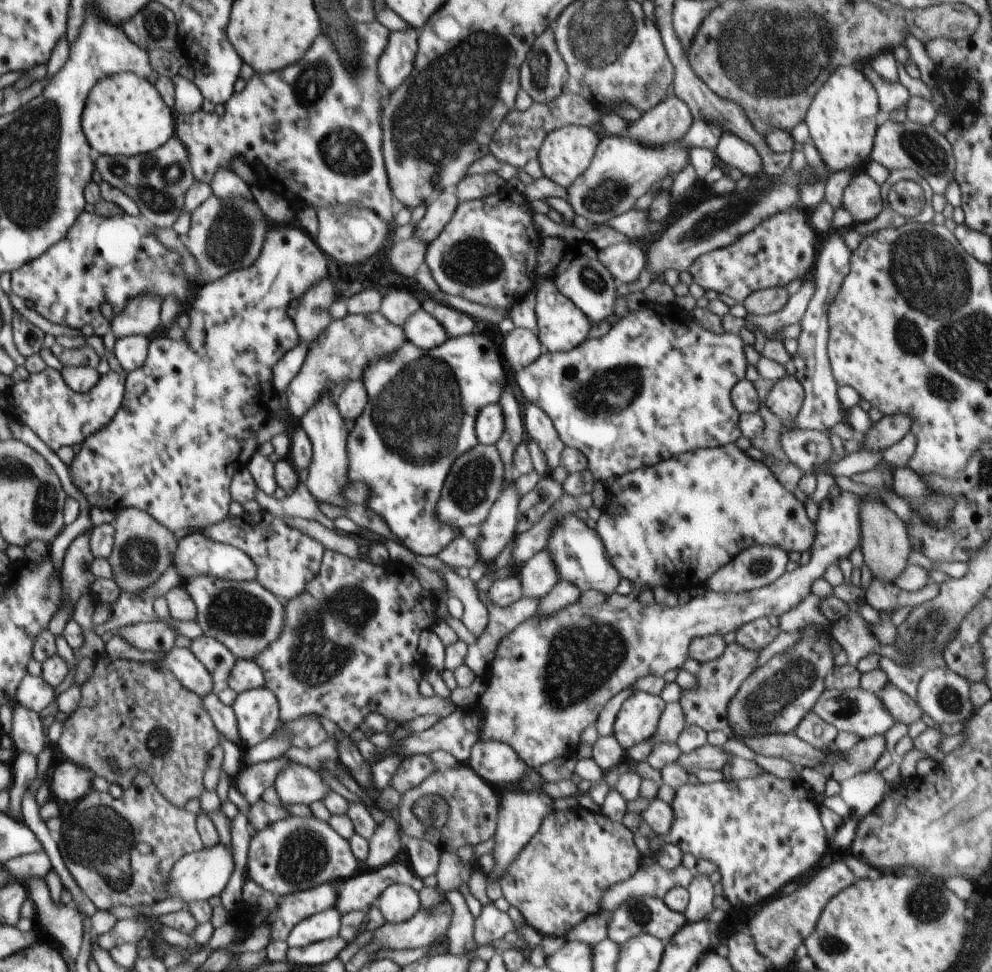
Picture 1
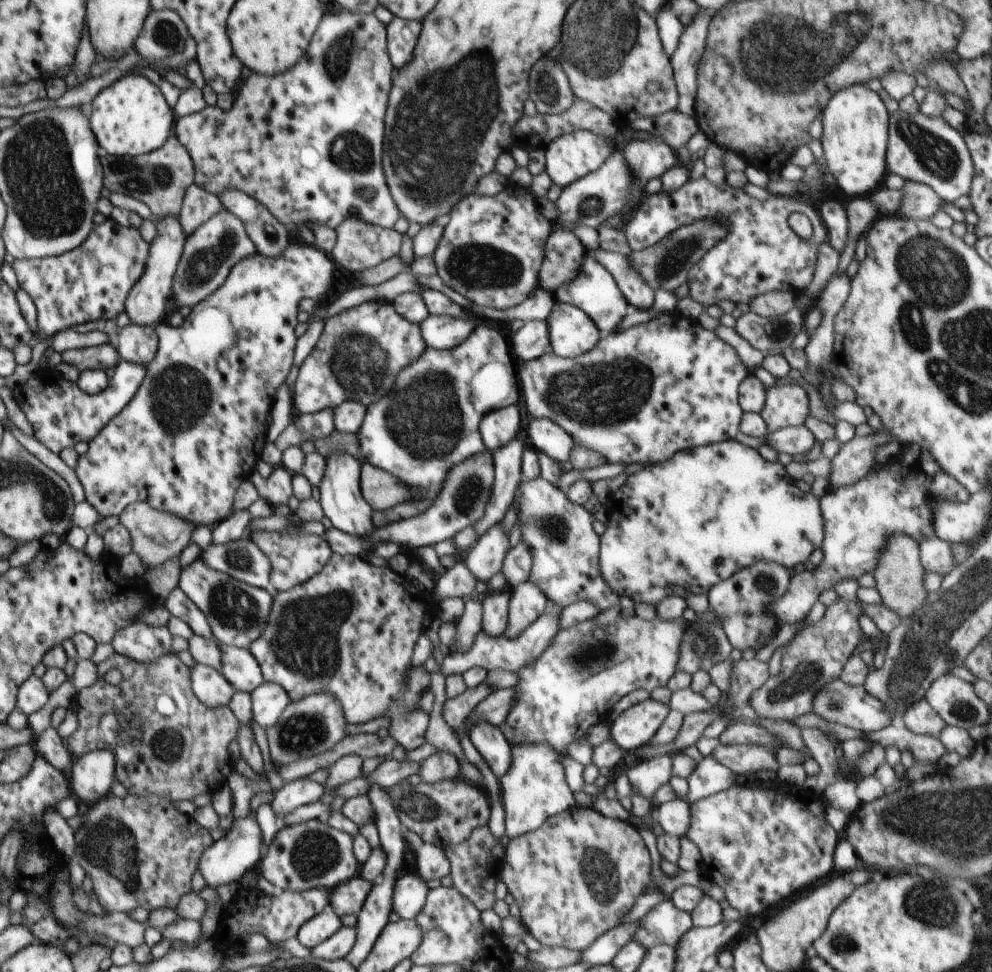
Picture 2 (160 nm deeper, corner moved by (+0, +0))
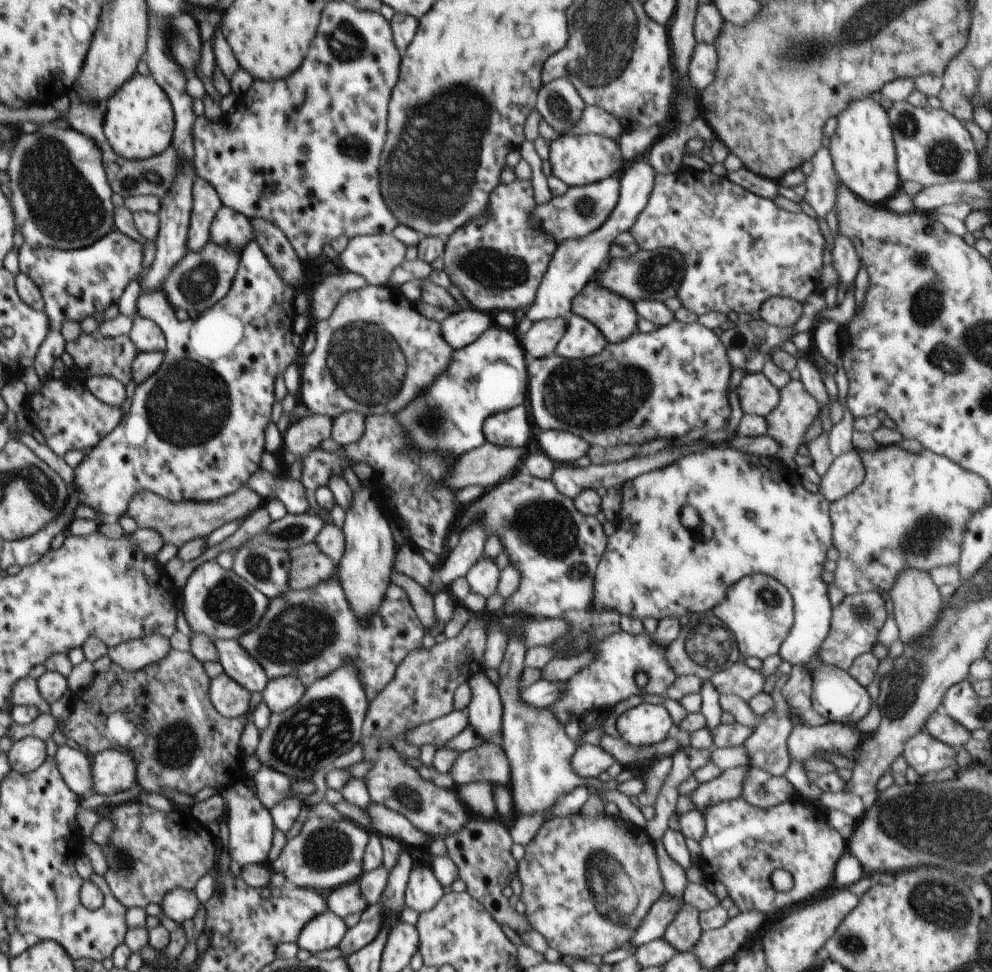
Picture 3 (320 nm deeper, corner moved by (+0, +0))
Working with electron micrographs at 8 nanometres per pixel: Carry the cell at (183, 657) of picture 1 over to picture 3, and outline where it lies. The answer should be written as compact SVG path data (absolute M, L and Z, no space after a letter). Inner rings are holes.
M226 673L210 681L210 700L216 710L226 718L247 717L251 694Z

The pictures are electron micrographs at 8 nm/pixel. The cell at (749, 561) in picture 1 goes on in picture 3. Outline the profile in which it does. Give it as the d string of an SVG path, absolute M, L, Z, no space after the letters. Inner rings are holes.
M762 573L746 576L738 584L733 584L728 589L725 601L716 605L712 612L724 622L724 626L735 636L741 654L746 658L754 656L762 661L768 656L779 654L780 647L794 624L794 603L790 591L783 584L780 584L779 580Z

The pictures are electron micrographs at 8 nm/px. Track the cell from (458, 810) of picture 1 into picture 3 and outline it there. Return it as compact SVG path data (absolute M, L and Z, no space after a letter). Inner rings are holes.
M471 614L470 620L461 632L451 639L438 643L431 648L418 647L399 664L394 678L384 687L367 708L363 722L361 747L364 760L373 762L372 768L363 777L372 804L378 804L404 815L414 826L424 831L430 838L445 838L456 834L469 820L468 808L458 798L456 790L445 789L427 781L418 773L418 769L406 763L406 757L400 754L391 744L395 739L406 741L405 735L423 722L429 722L450 714L454 710L453 696L455 690L468 682L476 666L479 666L485 653L487 632L483 614Z

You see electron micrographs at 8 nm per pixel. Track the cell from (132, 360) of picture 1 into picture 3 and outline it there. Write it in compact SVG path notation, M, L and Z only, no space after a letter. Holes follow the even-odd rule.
M144 317L134 318L128 335L140 353L162 352L167 347L162 329L153 320Z

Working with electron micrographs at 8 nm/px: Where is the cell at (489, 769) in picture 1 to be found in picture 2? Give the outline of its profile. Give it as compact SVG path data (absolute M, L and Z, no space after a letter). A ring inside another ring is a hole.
M485 720L476 721L469 728L469 738L490 770L499 779L509 769L512 749L501 728Z

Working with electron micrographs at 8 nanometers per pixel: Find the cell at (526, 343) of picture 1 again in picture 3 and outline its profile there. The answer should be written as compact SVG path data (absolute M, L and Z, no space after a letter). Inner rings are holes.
M560 317L532 323L524 338L520 338L529 359L541 359L555 352L567 329L567 320L567 317Z

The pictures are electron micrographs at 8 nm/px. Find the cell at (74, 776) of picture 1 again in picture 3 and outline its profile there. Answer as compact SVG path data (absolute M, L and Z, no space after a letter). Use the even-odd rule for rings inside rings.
M108 749L91 756L93 787L98 794L116 794L136 785L136 761L131 753Z

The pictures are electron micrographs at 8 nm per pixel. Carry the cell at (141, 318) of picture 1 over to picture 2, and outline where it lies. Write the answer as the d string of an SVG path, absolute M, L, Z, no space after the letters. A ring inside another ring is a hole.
M166 215L164 218L152 219L157 228L157 234L149 244L149 255L144 274L128 293L128 300L125 300L125 311L129 316L130 322L150 326L154 326L154 324L165 319L166 302L172 297L173 278L183 253L185 240L188 237L183 231L179 217L176 215Z

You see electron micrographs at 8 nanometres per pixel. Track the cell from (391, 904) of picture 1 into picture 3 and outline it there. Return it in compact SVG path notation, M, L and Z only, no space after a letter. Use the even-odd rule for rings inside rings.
M428 866L412 869L405 888L405 905L418 913L432 910L444 896L444 887Z

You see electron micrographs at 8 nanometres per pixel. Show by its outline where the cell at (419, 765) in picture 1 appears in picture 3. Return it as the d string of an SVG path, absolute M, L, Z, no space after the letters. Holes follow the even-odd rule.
M496 740L459 754L448 773L452 775L456 787L476 781L508 787L511 782L510 761Z

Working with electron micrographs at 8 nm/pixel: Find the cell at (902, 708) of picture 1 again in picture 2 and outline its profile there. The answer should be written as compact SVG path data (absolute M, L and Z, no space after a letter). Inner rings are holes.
M925 698L913 704L903 714L901 720L912 732L933 737L938 737L947 725Z

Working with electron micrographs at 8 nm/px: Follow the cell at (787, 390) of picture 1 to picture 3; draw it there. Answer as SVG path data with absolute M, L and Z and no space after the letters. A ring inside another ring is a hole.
M792 380L779 390L780 402L777 407L765 416L768 423L767 435L771 436L779 443L780 450L776 454L786 467L796 469L798 466L794 461L794 456L798 452L798 447L805 444L805 434L814 419L819 416L819 402L804 388L802 381Z

